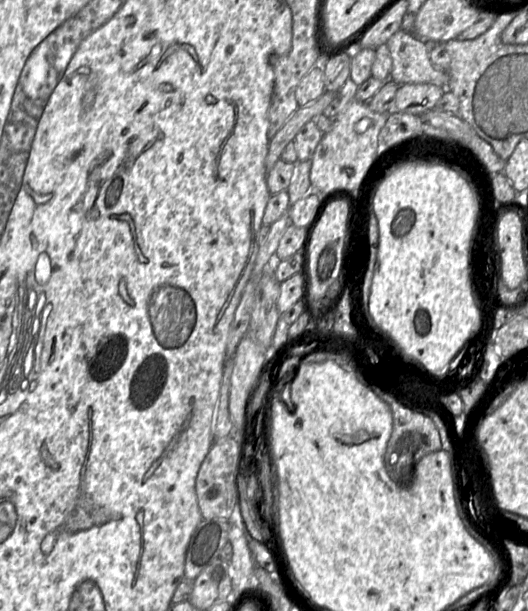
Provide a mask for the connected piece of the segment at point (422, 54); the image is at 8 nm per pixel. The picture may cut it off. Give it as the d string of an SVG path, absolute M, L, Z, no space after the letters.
M398 30L386 42L392 58L390 79L396 84L433 84L447 88L447 70L438 69L430 60L426 42L405 30Z

